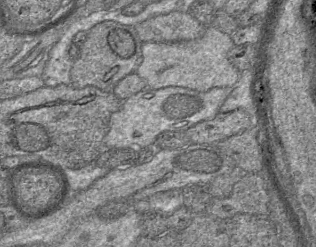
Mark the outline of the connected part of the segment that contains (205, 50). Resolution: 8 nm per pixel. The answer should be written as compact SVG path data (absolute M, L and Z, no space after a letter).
M208 26L202 37L172 43L142 42L142 61L136 72L150 89L183 87L198 92L212 88L234 87L240 71L228 59L233 46L231 36L213 26Z

